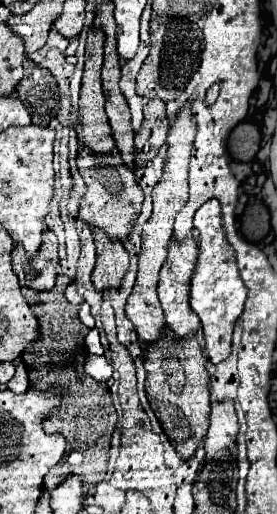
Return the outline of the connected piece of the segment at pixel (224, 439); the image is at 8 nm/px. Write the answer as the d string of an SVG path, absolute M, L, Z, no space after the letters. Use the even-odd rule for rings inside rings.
M214 401L210 407L210 427L204 437L206 457L212 457L220 449L228 449L238 435L238 421L234 413L234 401Z

